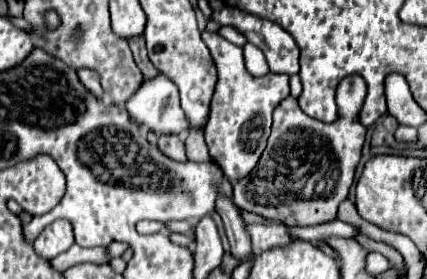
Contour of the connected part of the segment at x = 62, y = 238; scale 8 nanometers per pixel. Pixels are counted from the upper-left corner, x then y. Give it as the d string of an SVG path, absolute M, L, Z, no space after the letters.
M57 219L51 225L47 225L41 231L41 235L35 239L35 251L45 259L53 259L59 253L67 251L73 243L75 237L73 237L71 223L65 219Z

